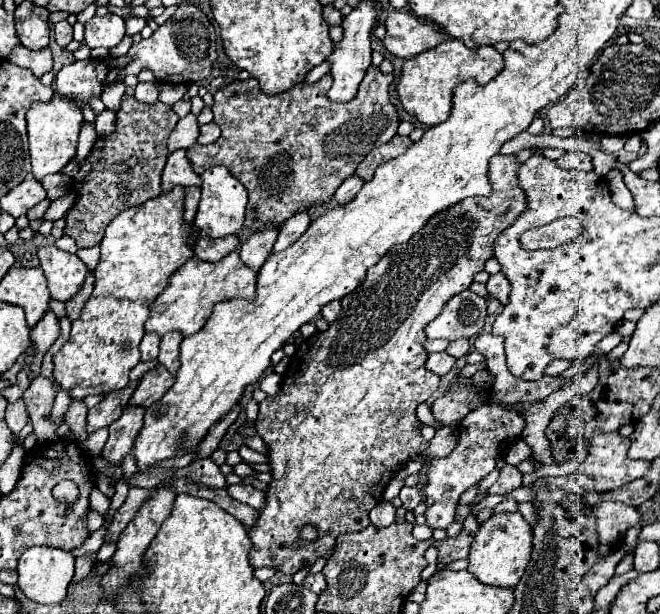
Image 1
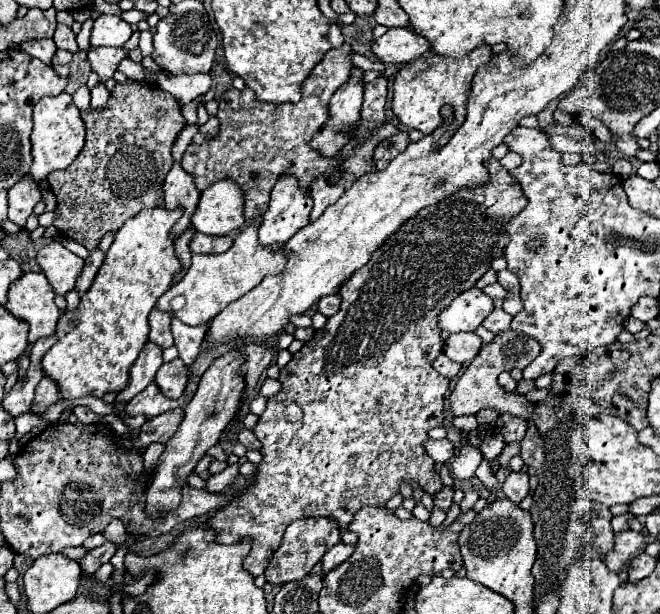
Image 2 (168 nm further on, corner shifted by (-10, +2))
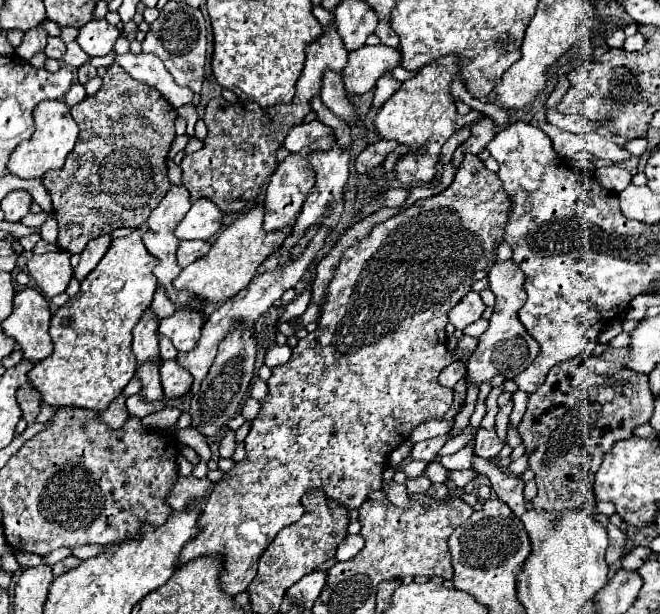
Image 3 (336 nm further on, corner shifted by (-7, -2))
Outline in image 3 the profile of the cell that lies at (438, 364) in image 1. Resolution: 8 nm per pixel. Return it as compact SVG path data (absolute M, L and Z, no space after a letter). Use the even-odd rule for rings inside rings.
M453 362L453 364L449 364L441 374L439 374L439 382L443 384L443 386L449 386L449 388L453 388L461 378L465 378L465 372L467 372L467 368L465 368L465 364L463 362Z

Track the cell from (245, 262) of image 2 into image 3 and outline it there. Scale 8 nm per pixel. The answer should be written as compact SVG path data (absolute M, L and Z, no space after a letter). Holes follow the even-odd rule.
M257 204L249 208L243 216L233 220L229 226L225 226L219 232L217 240L211 244L211 250L205 256L201 256L197 262L183 268L173 284L177 290L195 292L205 304L225 302L233 298L241 288L245 288L245 284L249 284L249 280L257 276L263 262L279 250L281 242L287 238L287 230L291 228L293 224L277 232L265 232L263 230L263 204Z

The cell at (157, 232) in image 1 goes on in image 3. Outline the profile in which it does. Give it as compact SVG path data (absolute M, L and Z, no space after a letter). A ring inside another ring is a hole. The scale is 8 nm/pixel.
M137 228L133 234L125 238L117 238L111 242L107 254L101 258L97 268L81 282L81 294L71 298L65 306L61 306L51 318L51 338L53 338L53 354L41 362L37 362L29 376L31 386L41 394L43 404L49 406L77 406L89 408L95 412L103 412L131 382L137 372L137 360L131 350L131 330L139 322L143 310L151 304L157 280L153 276L153 266L157 258L153 258L141 240L145 228Z

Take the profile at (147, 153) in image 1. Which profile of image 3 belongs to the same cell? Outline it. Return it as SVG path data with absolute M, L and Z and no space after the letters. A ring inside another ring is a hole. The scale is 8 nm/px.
M111 64L103 76L101 88L93 96L75 104L71 108L71 116L79 126L77 144L73 152L69 152L61 170L47 172L43 176L43 186L51 196L53 212L59 222L59 246L69 254L79 254L89 240L101 234L109 234L123 226L139 228L145 224L149 212L157 208L165 192L169 192L167 152L175 140L173 122L177 118L177 110L153 86L133 80L119 64Z

